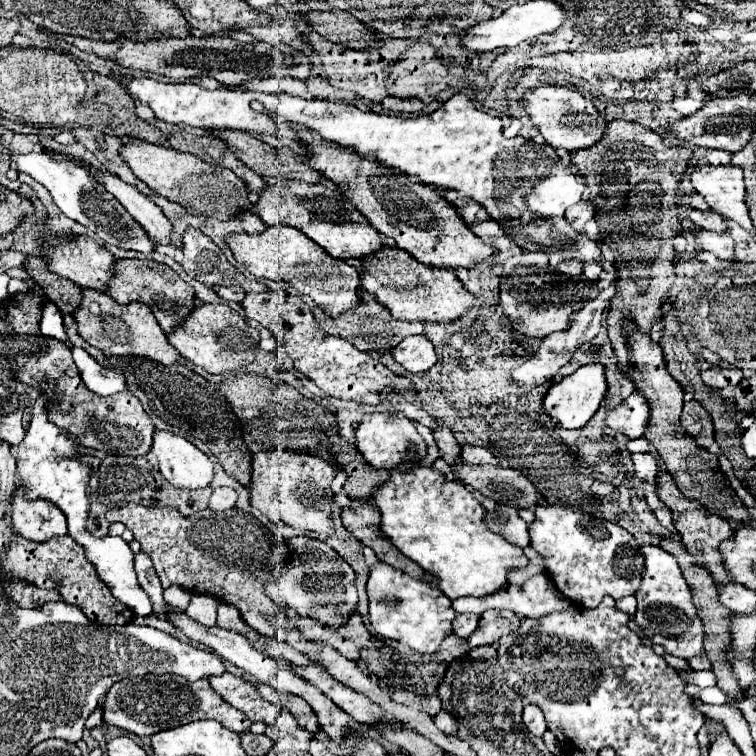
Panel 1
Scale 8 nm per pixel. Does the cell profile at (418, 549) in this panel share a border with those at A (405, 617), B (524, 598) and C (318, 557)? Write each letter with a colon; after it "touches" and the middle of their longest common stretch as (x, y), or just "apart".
A: touches (442, 592)
B: touches (481, 597)
C: apart

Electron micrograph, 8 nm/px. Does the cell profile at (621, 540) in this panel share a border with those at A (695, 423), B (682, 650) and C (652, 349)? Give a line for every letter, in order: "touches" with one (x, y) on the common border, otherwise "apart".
A: apart
B: touches (642, 570)
C: apart

